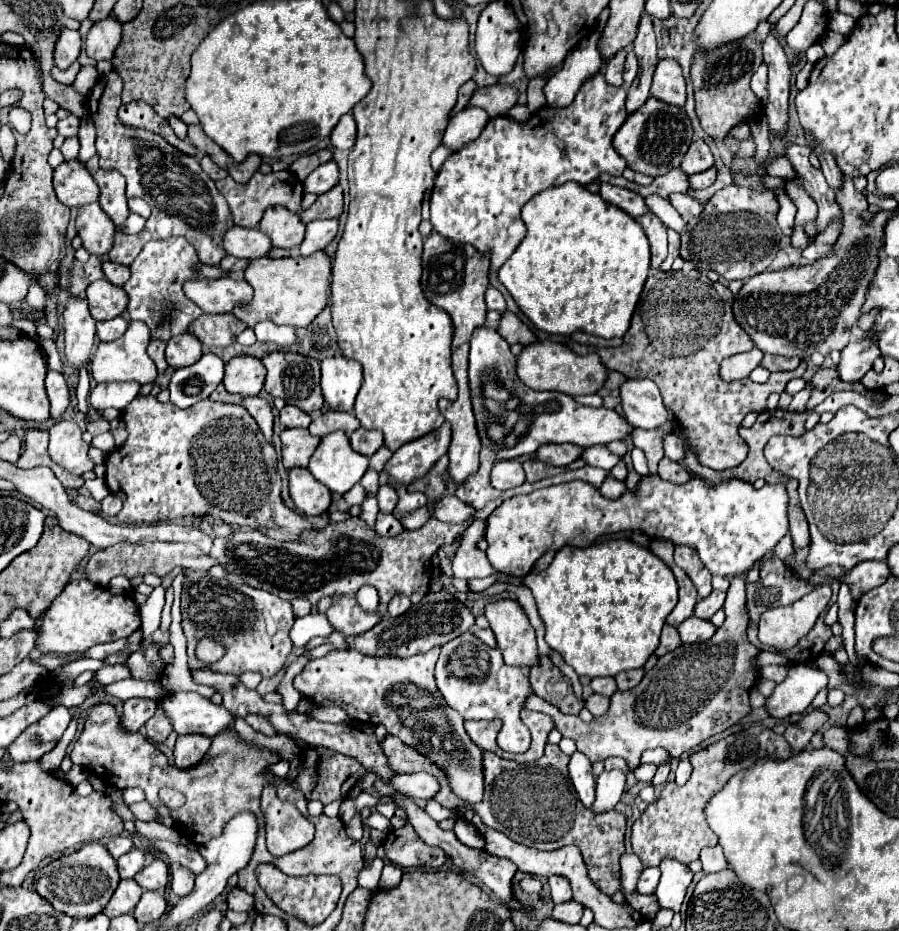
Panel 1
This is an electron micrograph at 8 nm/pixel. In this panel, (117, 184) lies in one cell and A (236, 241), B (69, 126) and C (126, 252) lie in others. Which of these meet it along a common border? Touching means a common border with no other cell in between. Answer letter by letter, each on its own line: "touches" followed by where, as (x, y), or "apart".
A: apart
B: apart
C: touches (121, 174)

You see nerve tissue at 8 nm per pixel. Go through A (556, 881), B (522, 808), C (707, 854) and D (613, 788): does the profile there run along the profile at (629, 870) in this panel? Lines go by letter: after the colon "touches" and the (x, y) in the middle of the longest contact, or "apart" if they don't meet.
A: apart
B: touches (620, 872)
C: apart
D: apart

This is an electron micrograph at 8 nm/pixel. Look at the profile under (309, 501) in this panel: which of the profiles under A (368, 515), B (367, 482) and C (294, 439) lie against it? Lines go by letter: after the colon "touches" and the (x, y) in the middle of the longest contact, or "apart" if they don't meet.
A: apart
B: apart
C: touches (298, 466)

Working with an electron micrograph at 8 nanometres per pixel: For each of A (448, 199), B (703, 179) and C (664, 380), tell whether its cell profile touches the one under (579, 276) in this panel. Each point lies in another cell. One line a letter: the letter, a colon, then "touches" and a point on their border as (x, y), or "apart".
A: touches (523, 219)
B: apart
C: touches (636, 304)

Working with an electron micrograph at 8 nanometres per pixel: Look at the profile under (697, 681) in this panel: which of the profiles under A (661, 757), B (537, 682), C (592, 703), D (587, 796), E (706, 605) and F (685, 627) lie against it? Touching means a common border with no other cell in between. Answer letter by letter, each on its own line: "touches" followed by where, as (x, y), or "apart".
A: touches (653, 749)
B: touches (553, 705)
C: touches (606, 710)
D: touches (585, 756)
E: touches (724, 600)
F: touches (703, 641)

